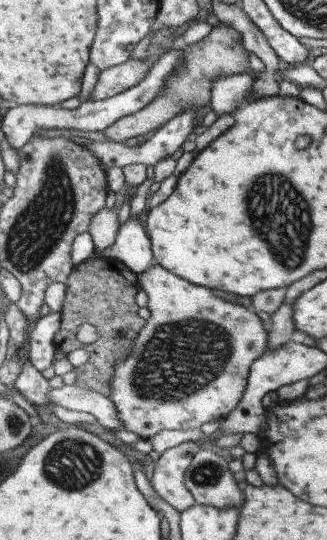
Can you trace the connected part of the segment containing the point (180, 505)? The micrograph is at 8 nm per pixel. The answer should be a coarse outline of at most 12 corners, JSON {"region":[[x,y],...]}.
{"region":[[186,442],[161,454],[151,485],[179,513],[196,505],[186,472],[200,450]]}

